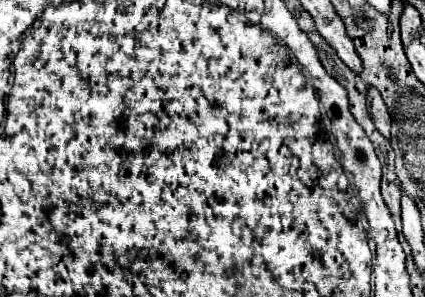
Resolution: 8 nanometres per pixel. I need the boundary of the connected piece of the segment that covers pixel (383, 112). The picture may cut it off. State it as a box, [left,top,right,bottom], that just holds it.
[367,88,391,138]

